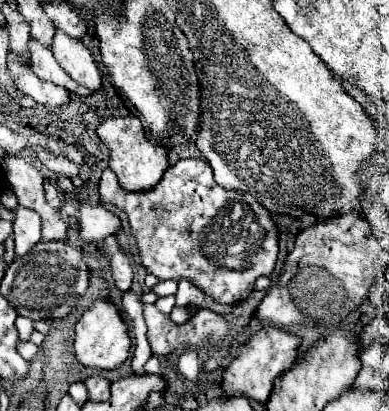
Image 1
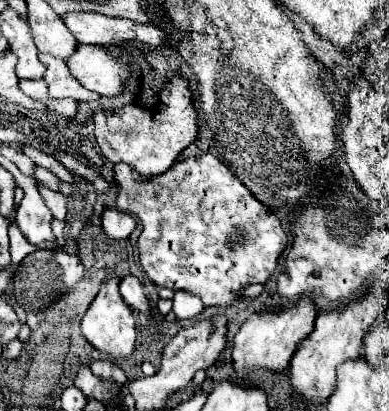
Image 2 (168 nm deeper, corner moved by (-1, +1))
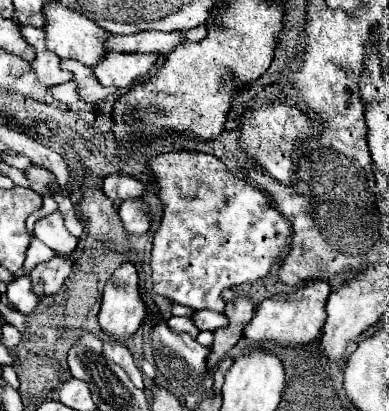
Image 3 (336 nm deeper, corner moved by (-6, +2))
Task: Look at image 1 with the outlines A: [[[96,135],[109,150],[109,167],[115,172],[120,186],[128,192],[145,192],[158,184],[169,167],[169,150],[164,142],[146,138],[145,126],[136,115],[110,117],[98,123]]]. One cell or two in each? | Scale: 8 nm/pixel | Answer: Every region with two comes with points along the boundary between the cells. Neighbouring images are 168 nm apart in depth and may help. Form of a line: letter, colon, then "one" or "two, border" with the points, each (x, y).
A: one

